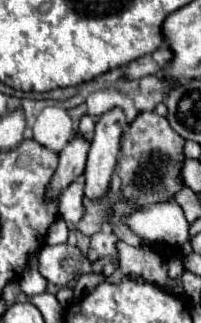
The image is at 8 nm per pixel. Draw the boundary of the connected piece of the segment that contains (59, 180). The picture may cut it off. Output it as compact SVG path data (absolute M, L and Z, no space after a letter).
M80 132L62 148L60 164L50 182L50 198L60 196L64 188L68 188L74 180L78 180L84 174L88 150L90 150L90 140L86 140L84 134Z

